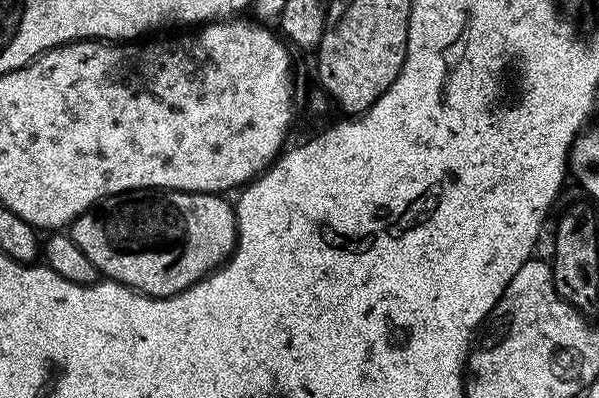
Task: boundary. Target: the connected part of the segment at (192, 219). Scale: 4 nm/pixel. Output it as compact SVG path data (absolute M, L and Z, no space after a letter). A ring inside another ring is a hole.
M147 189L145 191L124 191L121 195L109 195L101 203L85 211L79 219L75 219L69 224L68 234L71 239L80 245L84 257L92 261L92 265L107 280L120 283L124 287L129 287L141 294L152 295L156 299L166 299L169 295L178 295L181 291L186 291L192 284L199 283L212 271L217 271L219 267L225 264L226 260L231 258L235 247L238 246L238 217L231 200L218 193L207 193L204 191L168 191L165 189Z

